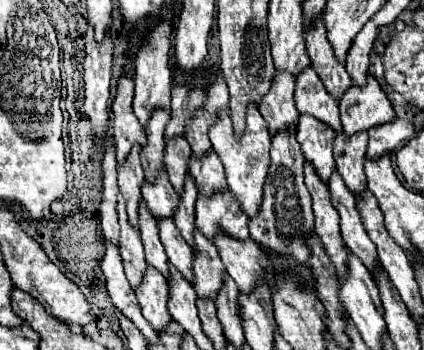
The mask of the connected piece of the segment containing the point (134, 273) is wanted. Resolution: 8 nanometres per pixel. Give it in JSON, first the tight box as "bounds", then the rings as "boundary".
{"bounds":[118,194,146,288],"boundary":[[[118,194],[118,222],[120,222],[120,254],[124,262],[124,272],[132,288],[136,288],[142,282],[144,270],[146,270],[146,260],[144,260],[144,248],[138,230],[130,226],[126,208],[124,208],[124,198]]]}

